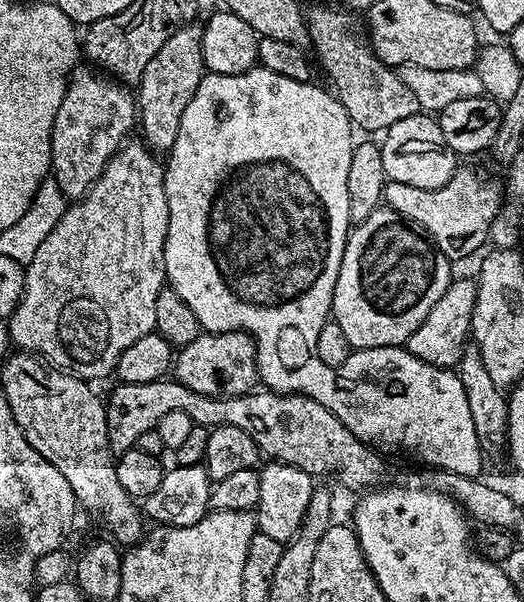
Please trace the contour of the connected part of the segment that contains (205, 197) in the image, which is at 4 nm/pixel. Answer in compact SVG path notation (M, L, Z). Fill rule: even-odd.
M255 65L254 69L236 76L203 73L192 100L188 100L188 108L184 108L184 116L180 116L180 132L176 132L176 144L172 144L172 148L164 158L162 183L166 189L166 199L168 200L168 236L164 244L164 268L166 269L166 280L169 289L174 290L176 296L180 296L180 300L184 300L184 304L188 304L188 308L192 308L192 316L196 316L196 320L200 320L205 333L219 334L220 332L243 330L245 334L250 335L254 340L254 347L258 350L256 352L256 360L258 362L261 358L302 358L302 342L310 342L310 334L320 336L322 323L327 321L332 314L330 305L336 288L336 276L340 276L340 260L344 256L346 238L350 235L352 229L350 213L348 212L348 168L352 164L352 152L356 145L356 138L350 135L350 130L352 131L350 117L346 115L337 98L334 97L329 89L323 88L321 90L320 87L314 85L313 81L301 82L300 80L288 80L288 76L276 76L276 72L266 70L259 65Z

